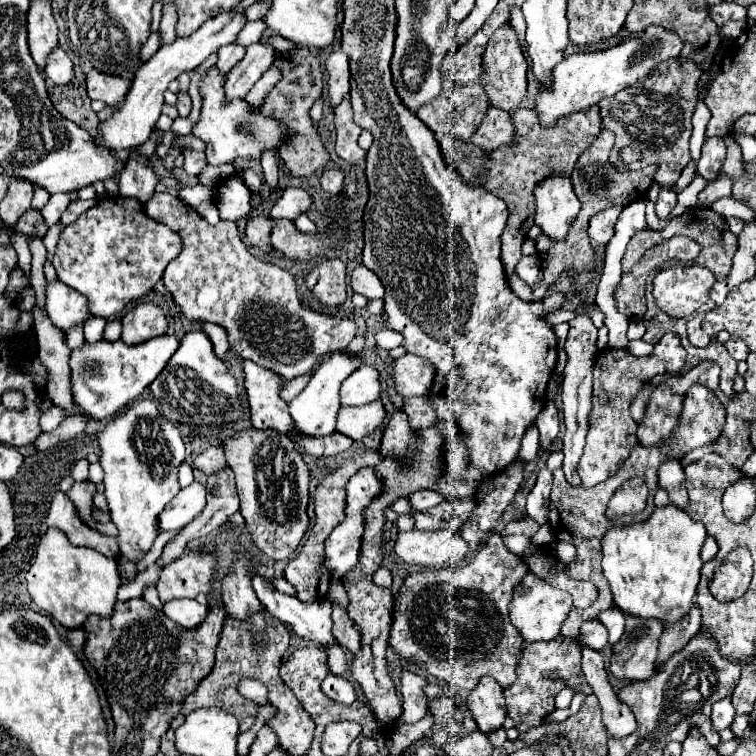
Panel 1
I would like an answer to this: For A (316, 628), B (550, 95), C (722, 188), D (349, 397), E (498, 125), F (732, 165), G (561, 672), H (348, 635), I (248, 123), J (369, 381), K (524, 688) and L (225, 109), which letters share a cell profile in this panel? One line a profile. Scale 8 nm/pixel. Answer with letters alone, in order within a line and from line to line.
A
B
C
D J
E
F
G K
H
I L

